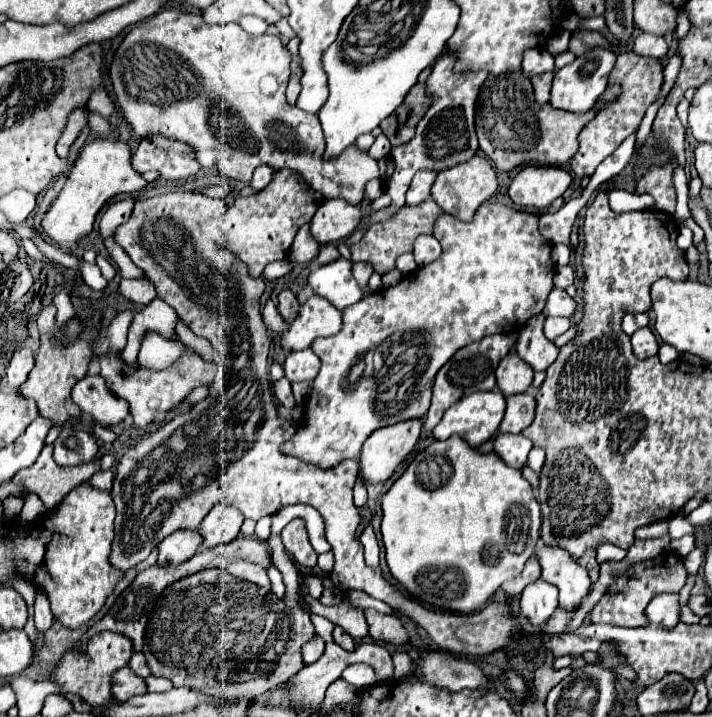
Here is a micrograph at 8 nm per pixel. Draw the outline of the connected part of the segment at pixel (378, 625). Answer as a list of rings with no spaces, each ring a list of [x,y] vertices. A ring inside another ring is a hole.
[[[372,608],[364,610],[366,620],[370,624],[370,638],[376,642],[390,642],[390,644],[406,644],[410,640],[406,628],[394,614],[378,614]]]

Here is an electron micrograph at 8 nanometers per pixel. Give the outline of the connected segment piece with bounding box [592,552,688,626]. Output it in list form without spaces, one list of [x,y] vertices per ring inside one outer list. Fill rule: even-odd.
[[[664,552],[658,558],[634,564],[624,576],[620,576],[604,594],[604,598],[592,610],[592,622],[616,624],[616,626],[646,626],[644,608],[646,598],[652,598],[660,592],[680,592],[688,577],[684,562],[674,552]]]

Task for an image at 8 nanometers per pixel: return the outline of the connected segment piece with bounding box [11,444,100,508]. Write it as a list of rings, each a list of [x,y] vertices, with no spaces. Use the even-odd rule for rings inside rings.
[[[46,444],[38,460],[30,468],[19,470],[11,480],[22,488],[36,492],[40,498],[44,498],[48,508],[52,504],[58,504],[76,484],[86,482],[88,478],[92,478],[92,474],[100,470],[100,460],[92,460],[90,464],[80,464],[74,468],[60,466],[60,472],[58,472],[58,464],[54,462],[52,456],[53,444]]]

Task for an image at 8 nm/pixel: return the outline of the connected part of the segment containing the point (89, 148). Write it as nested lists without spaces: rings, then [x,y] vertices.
[[[114,138],[94,140],[82,148],[76,164],[70,168],[62,192],[52,202],[50,210],[46,212],[42,220],[42,232],[62,250],[74,254],[80,238],[92,232],[96,214],[110,198],[114,198],[116,194],[124,194],[124,192],[126,194],[138,192],[144,186],[146,186],[146,180],[138,176],[138,172],[134,172],[130,164],[128,144],[114,140]]]

